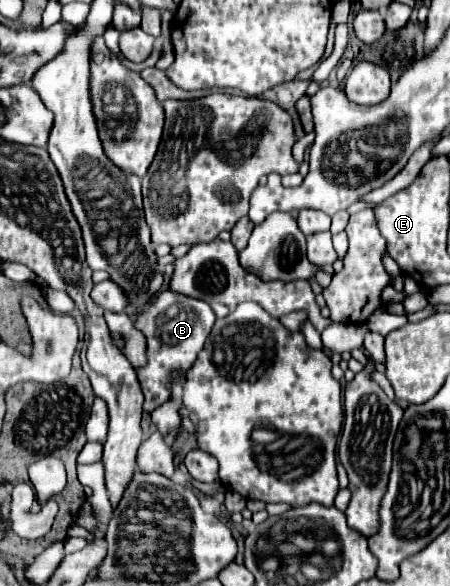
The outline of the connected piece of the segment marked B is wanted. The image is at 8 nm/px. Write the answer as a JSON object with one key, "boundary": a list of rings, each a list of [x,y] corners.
{"boundary":[[[159,291],[159,295],[131,319],[135,329],[141,331],[147,341],[147,365],[135,371],[145,395],[143,411],[153,411],[171,399],[171,387],[175,381],[173,371],[181,371],[181,375],[185,375],[195,363],[215,323],[215,313],[207,303],[201,303],[197,299],[173,295],[173,291]]]}

